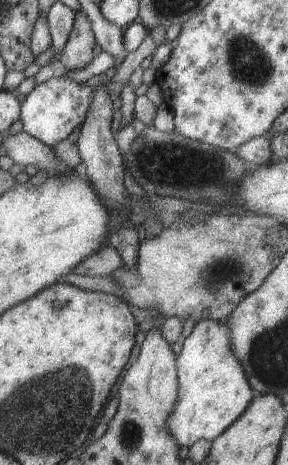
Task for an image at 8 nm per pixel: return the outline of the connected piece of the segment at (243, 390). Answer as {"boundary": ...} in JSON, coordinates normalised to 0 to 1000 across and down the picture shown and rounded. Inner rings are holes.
{"boundary":[[[701,684],[681,697],[667,718],[639,731],[632,759],[615,770],[618,856],[604,882],[576,903],[576,920],[618,963],[667,959],[688,946],[743,948],[771,929],[781,929],[861,877],[889,845],[875,839],[847,791],[799,748],[799,710],[785,690]]]}

